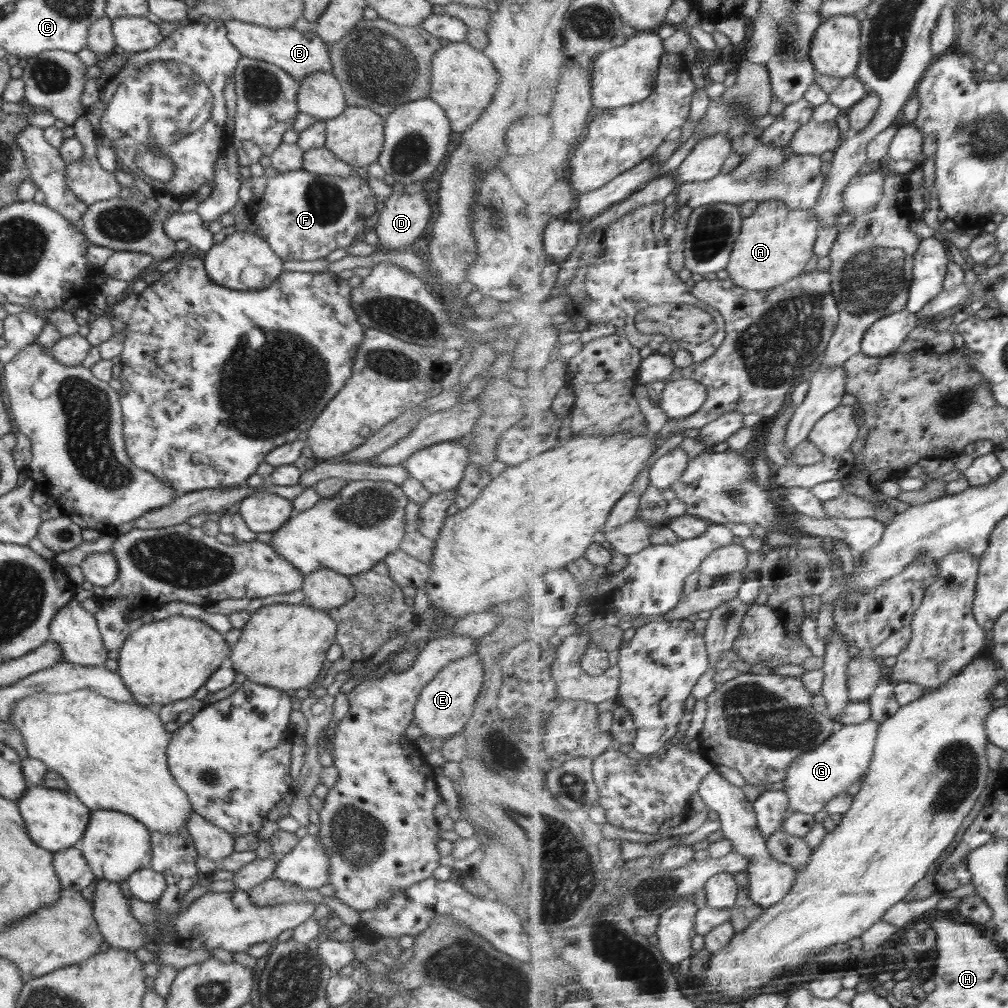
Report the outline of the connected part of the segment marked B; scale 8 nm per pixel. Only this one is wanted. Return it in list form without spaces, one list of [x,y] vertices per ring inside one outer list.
[[[241,20],[224,21],[224,24],[228,40],[232,42],[240,55],[274,64],[293,76],[298,82],[301,82],[307,74],[318,72],[318,70],[332,72],[332,63],[330,63],[330,53],[328,53],[326,42],[313,29],[306,33],[295,28],[269,29]]]

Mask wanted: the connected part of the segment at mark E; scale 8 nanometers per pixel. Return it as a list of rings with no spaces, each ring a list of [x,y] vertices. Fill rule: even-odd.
[[[470,653],[448,662],[420,691],[419,698],[415,702],[414,718],[411,722],[416,723],[422,734],[426,734],[430,739],[440,736],[446,740],[453,737],[454,734],[464,732],[483,683],[483,666],[477,653]]]

